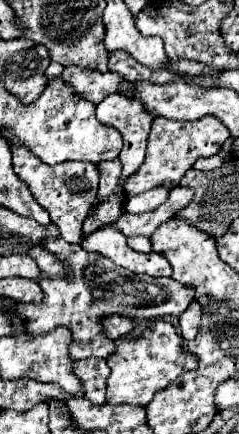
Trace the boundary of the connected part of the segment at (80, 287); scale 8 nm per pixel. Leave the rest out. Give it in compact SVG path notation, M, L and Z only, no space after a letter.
M48 240L44 244L48 252L58 256L62 260L64 268L68 268L68 276L60 280L44 280L40 282L44 290L44 302L40 304L18 304L20 316L26 320L26 328L30 332L48 332L56 326L66 326L72 332L72 344L70 344L70 356L74 360L96 356L106 358L114 352L112 340L104 334L102 320L106 314L152 314L152 316L174 316L180 318L180 314L188 308L188 304L194 300L194 294L190 286L184 286L172 278L150 278L144 274L128 272L126 268L120 268L112 264L110 258L94 252L86 252L80 244L68 244L66 240Z

